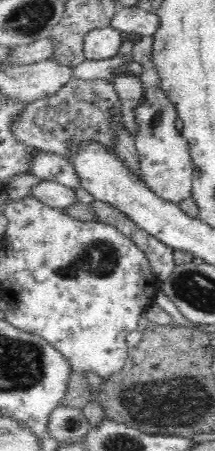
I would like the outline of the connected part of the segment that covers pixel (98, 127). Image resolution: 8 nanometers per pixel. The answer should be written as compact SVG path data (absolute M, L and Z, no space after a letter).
M73 77L59 87L53 94L37 98L31 101L23 117L16 124L16 137L21 139L29 146L36 147L43 153L49 153L73 160L81 149L88 148L89 145L97 145L98 148L105 149L107 153L117 152L121 134L125 134L125 127L122 122L123 102L115 90L113 81L115 77L81 79Z

